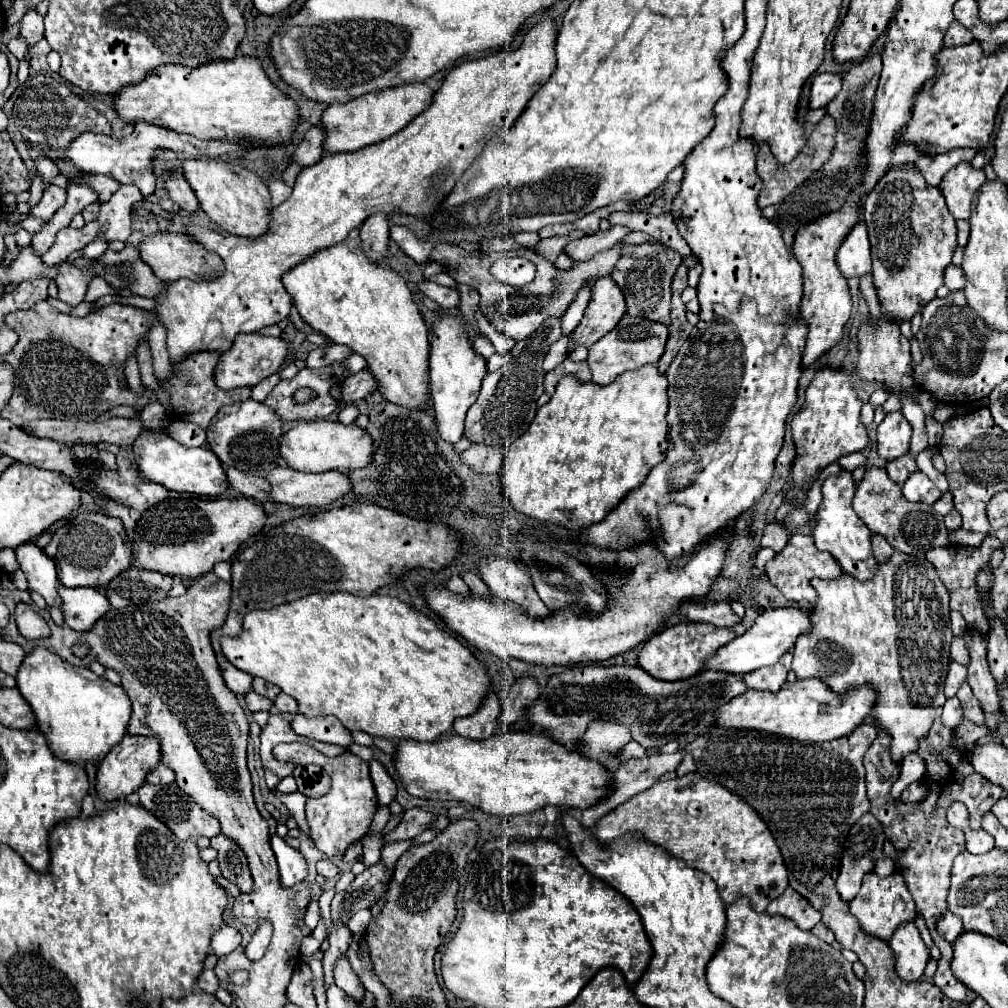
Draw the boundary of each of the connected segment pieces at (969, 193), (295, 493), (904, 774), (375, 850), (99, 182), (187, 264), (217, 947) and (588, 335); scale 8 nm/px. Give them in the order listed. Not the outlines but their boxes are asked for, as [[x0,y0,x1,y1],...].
[[939,162,985,220],[267,466,351,506],[891,754,925,802],[363,832,383,866],[71,174,121,202],[139,232,223,282],[211,926,241,958],[569,276,627,346]]

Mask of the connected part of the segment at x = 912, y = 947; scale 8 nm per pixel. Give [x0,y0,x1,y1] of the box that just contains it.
[889,922,929,982]

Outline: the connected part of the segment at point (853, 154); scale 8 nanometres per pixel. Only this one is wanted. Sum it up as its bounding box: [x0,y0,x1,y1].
[773,54,881,248]

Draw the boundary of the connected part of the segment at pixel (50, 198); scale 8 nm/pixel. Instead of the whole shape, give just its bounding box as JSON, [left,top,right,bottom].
[31,186,67,220]

